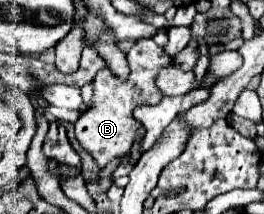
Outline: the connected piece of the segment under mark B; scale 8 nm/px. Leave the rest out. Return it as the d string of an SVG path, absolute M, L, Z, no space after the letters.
M140 38L134 42L134 46L128 52L128 66L130 74L124 78L118 78L112 70L102 68L96 72L94 78L94 96L90 108L86 108L80 118L76 120L76 138L88 150L100 168L104 168L110 160L126 154L132 144L138 138L144 138L146 128L142 122L138 122L132 114L132 110L140 104L158 104L164 94L156 84L156 76L162 68L172 66L172 58L152 40L152 38Z

